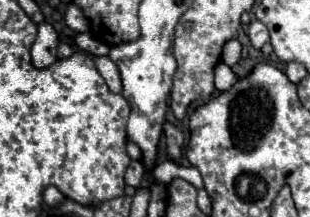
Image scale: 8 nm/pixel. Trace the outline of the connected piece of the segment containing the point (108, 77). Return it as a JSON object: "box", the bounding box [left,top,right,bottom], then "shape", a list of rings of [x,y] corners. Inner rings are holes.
{"box":[93,57,121,93],"shape":[[[95,57],[93,61],[95,61],[97,71],[99,71],[101,77],[105,79],[107,87],[109,87],[113,93],[121,93],[121,75],[119,75],[117,65],[115,65],[109,57]]]}

